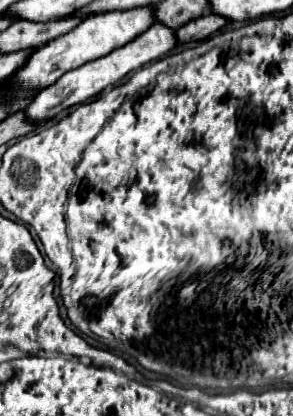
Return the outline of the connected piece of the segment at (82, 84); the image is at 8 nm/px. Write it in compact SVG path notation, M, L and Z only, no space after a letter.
M156 23L144 31L142 35L138 35L138 39L130 41L128 45L122 45L118 49L114 49L112 53L100 57L100 59L94 59L92 63L86 63L84 67L78 67L76 71L68 71L64 73L56 83L52 83L52 87L46 87L44 91L40 91L32 103L26 107L28 109L28 117L32 119L46 119L46 117L54 117L56 113L72 107L72 105L78 105L78 103L84 103L88 101L90 97L98 95L104 87L112 85L112 83L118 83L122 77L126 77L130 71L134 69L140 69L144 67L146 63L152 63L160 57L164 57L164 53L168 51L174 51L178 45L178 39L176 39L176 31L172 31L170 27L158 27Z

